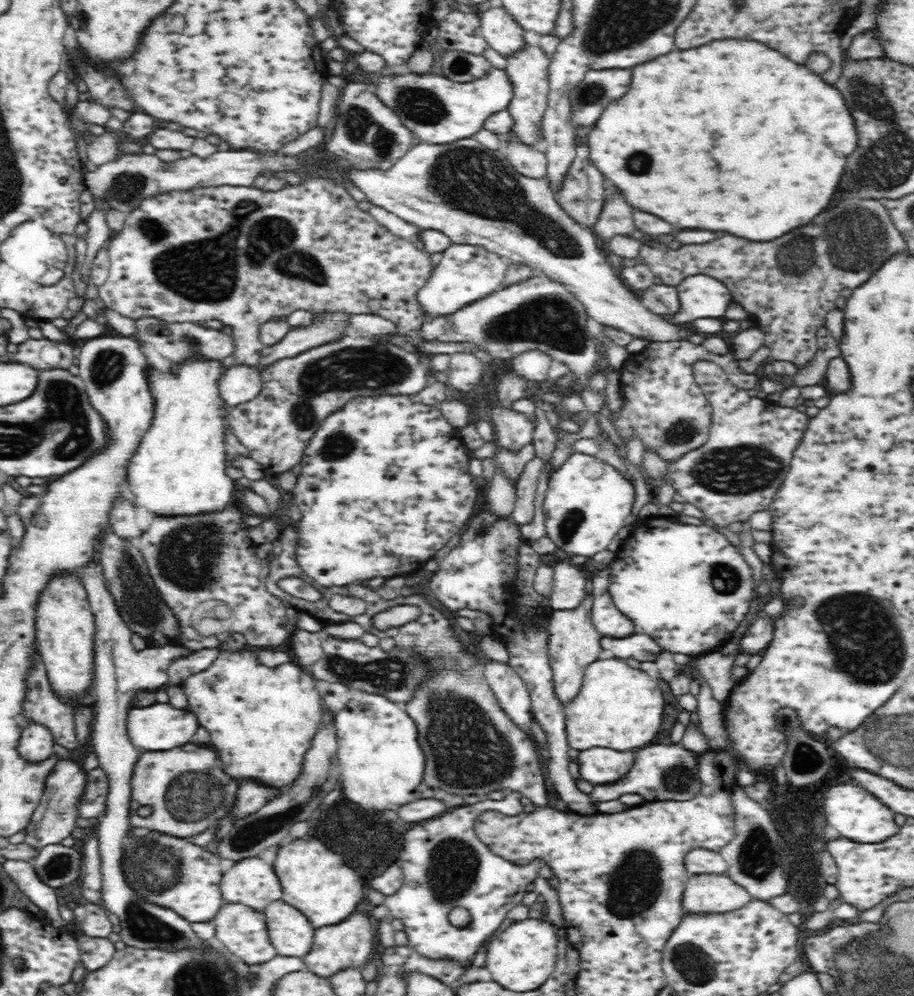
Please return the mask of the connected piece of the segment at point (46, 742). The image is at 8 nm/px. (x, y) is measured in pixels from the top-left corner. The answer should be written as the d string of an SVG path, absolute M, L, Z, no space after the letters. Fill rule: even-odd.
M27 724L17 740L15 749L17 756L27 764L40 764L50 760L53 753L54 740L51 732L39 724Z

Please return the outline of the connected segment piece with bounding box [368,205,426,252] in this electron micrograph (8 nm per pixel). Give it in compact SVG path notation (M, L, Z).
M373 205L368 212L380 225L383 225L388 231L391 231L392 234L407 240L420 252L426 252L426 243L422 241L423 228L402 220L396 214L392 214L392 212L388 212L388 210L380 206Z

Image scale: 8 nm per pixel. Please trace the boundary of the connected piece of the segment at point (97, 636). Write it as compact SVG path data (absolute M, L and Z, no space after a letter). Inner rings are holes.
M94 556L88 559L80 570L80 577L88 593L88 601L95 618L93 632L93 676L92 691L95 698L94 718L91 724L92 743L99 768L105 774L104 814L98 817L99 851L101 856L102 890L101 900L106 908L119 918L120 939L127 945L141 950L156 949L168 953L183 951L206 951L209 942L198 938L192 924L180 913L148 901L129 884L125 872L126 840L130 836L132 776L140 754L129 742L125 728L127 712L136 703L138 691L156 692L170 686L167 670L172 660L190 654L187 648L168 643L161 646L147 646L137 651L130 643L132 629L120 615L115 597L108 589L104 577L104 565Z

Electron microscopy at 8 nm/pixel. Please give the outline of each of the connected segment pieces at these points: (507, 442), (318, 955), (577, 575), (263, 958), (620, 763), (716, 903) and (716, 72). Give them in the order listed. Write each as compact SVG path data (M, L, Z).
M488 404L489 414L496 429L495 442L506 452L521 452L524 446L532 444L535 427L523 414L504 410L497 404Z
M357 911L350 916L346 922L338 926L328 926L314 931L313 946L310 953L303 956L305 967L308 972L319 976L319 978L330 979L344 970L361 970L374 957L376 950L374 946L375 933L368 915Z
M566 553L566 556L564 556L562 560L558 560L553 567L554 584L552 592L548 596L552 608L556 612L575 609L580 602L582 602L583 596L586 592L586 582L590 579L590 574L587 572L588 563L576 564L572 555Z
M226 903L216 914L215 943L224 948L229 956L236 957L246 964L262 964L277 955L276 949L272 947L267 933L267 924L262 912L256 912L243 904Z
M590 748L578 752L577 763L582 772L582 778L590 784L616 784L626 778L630 768L634 766L636 752L618 752L611 748Z
M726 874L689 875L684 890L685 912L730 912L753 898Z
M718 40L718 44L714 42L706 44L704 48L696 48L696 52L684 52L684 50L674 50L660 56L660 60L652 60L652 64L638 64L631 70L632 84L628 86L628 92L626 96L622 96L620 100L614 100L606 106L604 113L593 124L592 130L588 132L587 136L587 149L589 152L589 159L592 161L593 166L597 168L610 184L613 184L617 190L620 190L619 194L624 196L624 199L634 209L644 210L644 212L650 212L650 214L656 214L660 216L662 220L670 222L672 226L676 226L676 230L710 230L710 232L728 232L728 234L734 234L734 236L742 236L742 238L748 238L748 240L774 240L774 238L780 238L780 236L786 236L788 232L796 230L796 228L802 228L802 226L808 226L820 212L824 212L832 200L832 194L836 192L836 184L840 182L842 178L842 172L844 172L844 164L846 164L846 156L852 152L852 148L856 148L856 130L852 128L852 118L846 110L846 104L842 102L843 98L838 94L834 88L828 88L828 84L824 84L816 74L812 74L808 68L802 68L795 62L788 60L784 55L779 52L768 52L771 48L763 46L763 44L746 44L748 40Z

